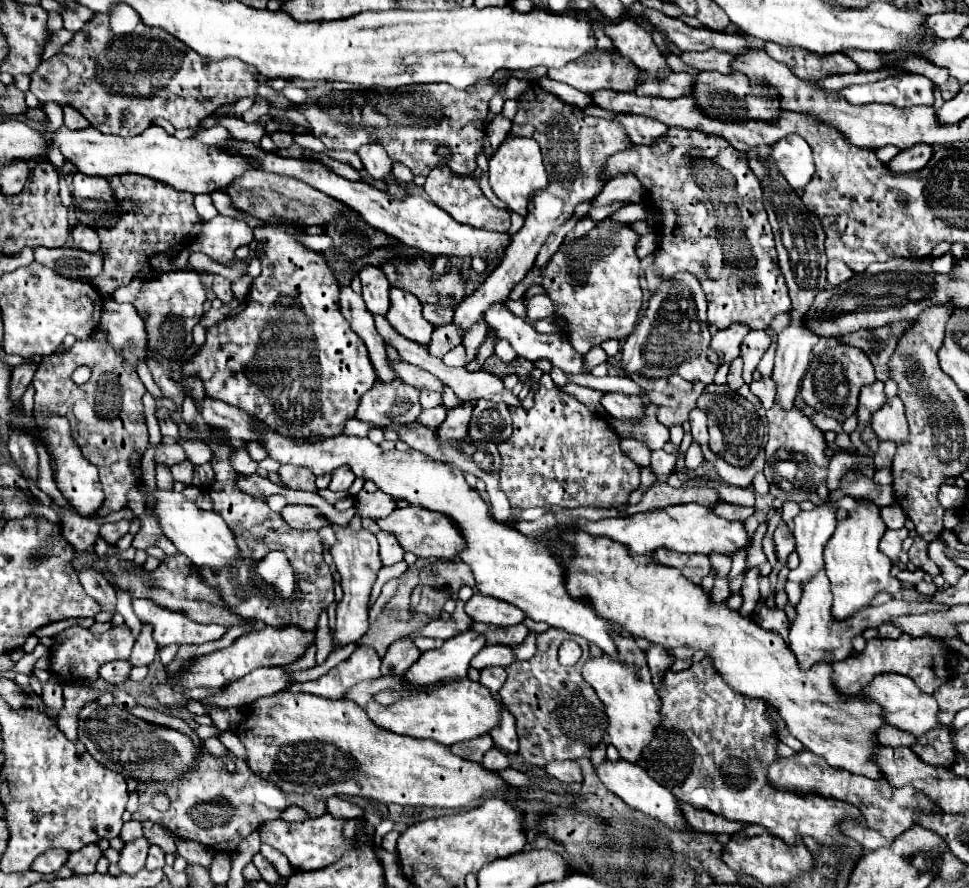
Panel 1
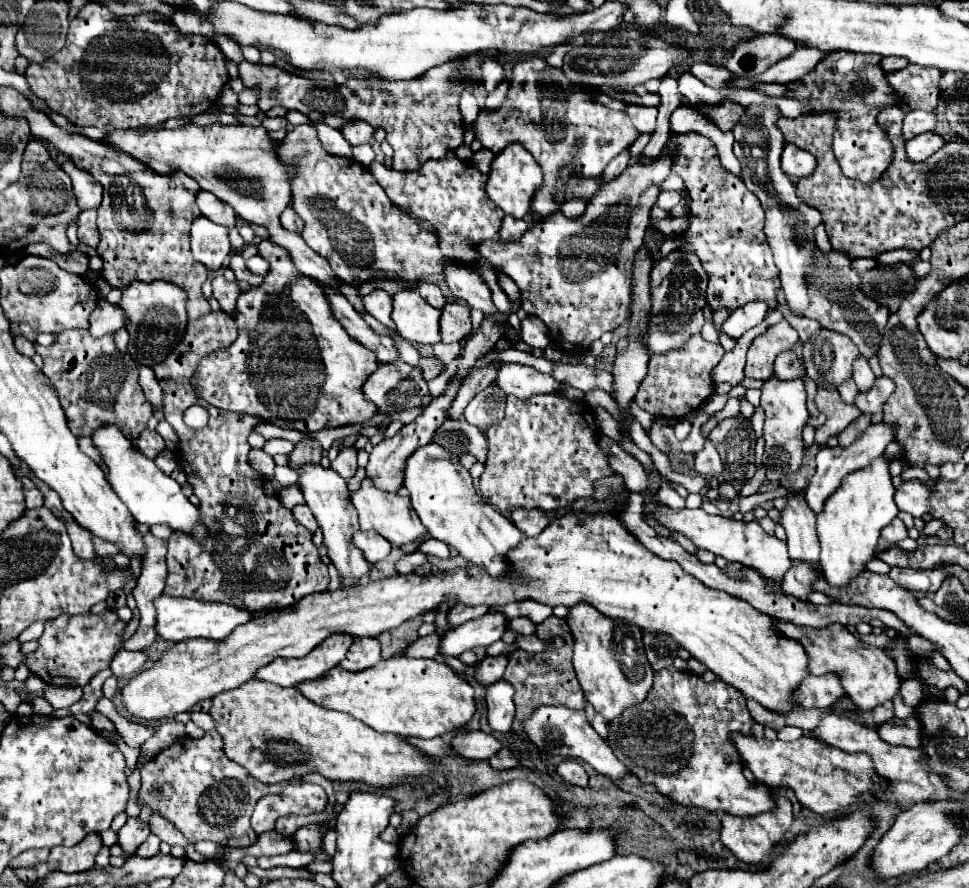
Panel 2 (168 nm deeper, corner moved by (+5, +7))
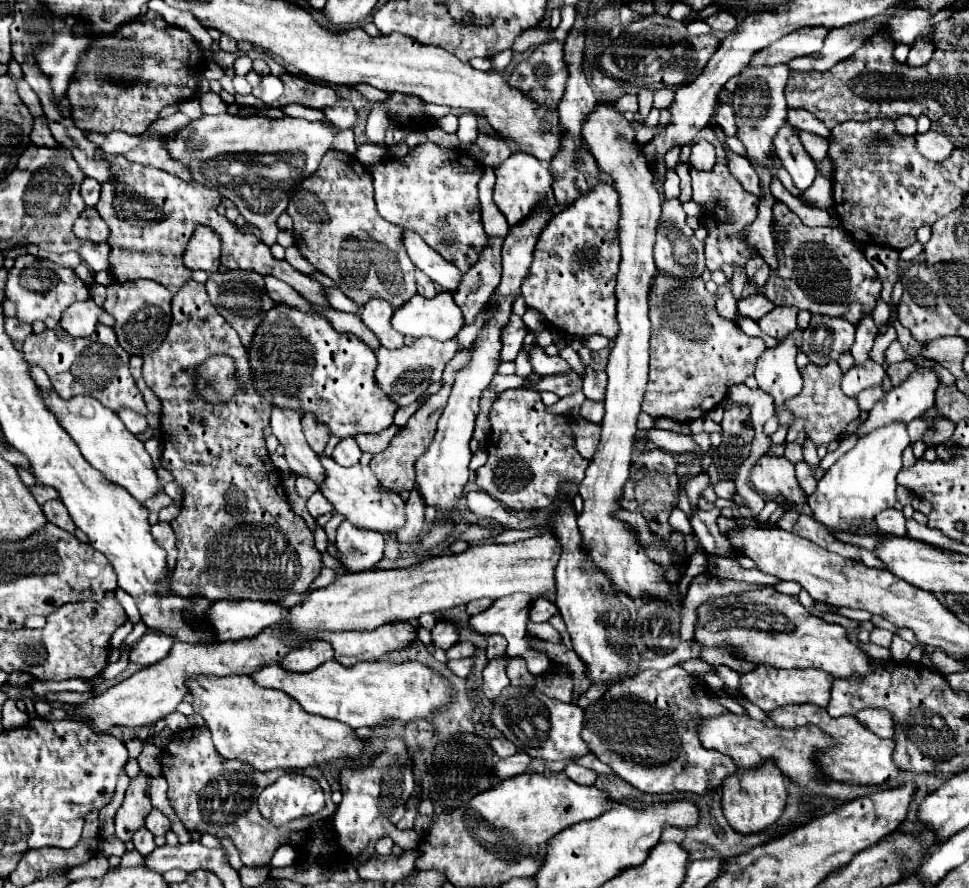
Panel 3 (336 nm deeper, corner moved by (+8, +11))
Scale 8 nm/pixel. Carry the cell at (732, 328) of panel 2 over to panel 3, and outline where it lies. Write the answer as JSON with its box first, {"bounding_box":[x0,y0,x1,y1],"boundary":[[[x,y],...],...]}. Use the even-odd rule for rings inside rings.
{"bounding_box":[737,295,775,321],"boundary":[[[749,295],[737,303],[737,313],[743,317],[749,317],[753,321],[759,321],[763,315],[767,315],[775,305],[767,297]]]}

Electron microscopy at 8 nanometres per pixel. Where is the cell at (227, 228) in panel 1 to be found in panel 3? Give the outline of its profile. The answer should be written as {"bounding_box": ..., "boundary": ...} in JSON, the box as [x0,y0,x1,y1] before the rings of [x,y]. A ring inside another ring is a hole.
{"bounding_box":[183,227,221,273],"boundary":[[[195,227],[187,249],[183,253],[183,261],[189,269],[203,269],[207,273],[217,271],[221,257],[221,239],[211,231],[211,227]]]}

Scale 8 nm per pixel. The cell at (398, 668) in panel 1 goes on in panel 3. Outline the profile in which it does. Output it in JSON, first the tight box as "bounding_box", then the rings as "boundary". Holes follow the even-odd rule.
{"bounding_box":[431,621,457,649],"boundary":[[[439,621],[431,629],[431,637],[433,637],[433,647],[449,649],[457,643],[457,627],[451,621]]]}

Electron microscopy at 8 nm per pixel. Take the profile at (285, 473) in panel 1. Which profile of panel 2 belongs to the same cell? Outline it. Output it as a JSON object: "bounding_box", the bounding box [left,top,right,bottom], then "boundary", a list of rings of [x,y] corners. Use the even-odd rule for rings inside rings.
{"bounding_box":[290,437,322,471],"boundary":[[[304,437],[290,453],[290,467],[296,471],[298,463],[320,463],[320,459],[322,459],[320,443],[312,437]]]}

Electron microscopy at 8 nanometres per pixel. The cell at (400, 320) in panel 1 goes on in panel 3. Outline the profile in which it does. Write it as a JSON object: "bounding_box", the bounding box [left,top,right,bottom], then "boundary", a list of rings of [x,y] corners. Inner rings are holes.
{"bounding_box":[391,293,463,341],"boundary":[[[439,293],[433,299],[413,295],[403,307],[395,309],[391,325],[401,335],[447,341],[463,327],[463,315],[451,293]]]}

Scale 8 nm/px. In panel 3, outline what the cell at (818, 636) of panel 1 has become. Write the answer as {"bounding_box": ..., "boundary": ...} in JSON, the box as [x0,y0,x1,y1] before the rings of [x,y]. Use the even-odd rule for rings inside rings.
{"bounding_box":[751,455,807,511],"boundary":[[[763,455],[751,469],[751,483],[757,491],[777,497],[785,511],[801,509],[807,503],[807,495],[795,477],[795,465],[785,457]]]}

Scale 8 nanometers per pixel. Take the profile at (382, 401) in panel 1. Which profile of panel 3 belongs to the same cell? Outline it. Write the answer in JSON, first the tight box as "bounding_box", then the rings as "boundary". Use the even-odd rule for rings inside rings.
{"bounding_box":[375,339,459,407],"boundary":[[[417,339],[411,347],[401,347],[401,349],[393,349],[393,351],[379,347],[379,351],[377,351],[379,365],[375,369],[375,381],[381,387],[381,391],[397,405],[401,405],[401,407],[411,405],[421,393],[427,391],[429,379],[433,381],[433,375],[435,375],[435,381],[441,381],[441,373],[443,373],[447,361],[453,359],[457,349],[459,349],[459,343],[455,343],[455,339],[449,339],[443,343],[439,343],[435,339]]]}

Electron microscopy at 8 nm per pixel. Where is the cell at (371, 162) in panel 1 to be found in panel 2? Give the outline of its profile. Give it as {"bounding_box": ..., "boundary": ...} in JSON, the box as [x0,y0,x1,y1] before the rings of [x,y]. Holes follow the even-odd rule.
{"bounding_box":[342,119,374,145],"boundary":[[[354,119],[342,127],[342,135],[350,145],[362,145],[374,137],[374,127],[370,127],[366,121]]]}

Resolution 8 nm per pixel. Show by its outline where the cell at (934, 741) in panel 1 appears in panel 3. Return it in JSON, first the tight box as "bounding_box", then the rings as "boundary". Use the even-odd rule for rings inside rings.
{"bounding_box":[855,709,895,739],"boundary":[[[865,709],[855,715],[863,727],[867,727],[871,733],[883,739],[893,739],[895,737],[895,725],[891,719],[889,711],[883,709]]]}

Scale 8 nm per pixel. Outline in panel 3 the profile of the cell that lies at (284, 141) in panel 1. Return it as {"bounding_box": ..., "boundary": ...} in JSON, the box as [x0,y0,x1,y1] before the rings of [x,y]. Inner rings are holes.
{"bounding_box":[287,151,415,307],"boundary":[[[331,151],[323,157],[317,171],[299,183],[291,193],[287,213],[293,217],[293,235],[295,245],[301,255],[313,263],[323,275],[337,281],[337,287],[359,307],[365,305],[371,297],[389,301],[393,307],[401,307],[411,295],[415,295],[415,265],[411,263],[407,249],[403,247],[403,227],[389,223],[379,217],[375,199],[373,199],[373,179],[371,173],[351,155]]]}

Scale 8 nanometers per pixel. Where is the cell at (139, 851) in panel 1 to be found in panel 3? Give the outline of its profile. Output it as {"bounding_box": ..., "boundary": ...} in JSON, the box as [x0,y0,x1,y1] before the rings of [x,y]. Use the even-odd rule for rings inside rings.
{"bounding_box":[115,773,151,843],"boundary":[[[139,773],[137,779],[129,783],[125,793],[125,801],[115,815],[115,833],[125,843],[131,841],[135,831],[145,825],[145,817],[151,811],[151,803],[147,799],[147,775]]]}

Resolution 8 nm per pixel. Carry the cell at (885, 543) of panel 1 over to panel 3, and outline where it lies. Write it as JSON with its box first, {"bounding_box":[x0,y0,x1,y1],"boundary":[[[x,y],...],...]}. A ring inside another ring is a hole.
{"bounding_box":[875,509,907,537],"boundary":[[[887,509],[887,511],[879,513],[875,519],[875,525],[885,535],[897,535],[897,537],[907,535],[907,533],[899,533],[899,531],[905,531],[905,517],[897,509]]]}

